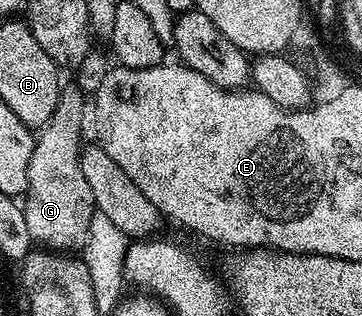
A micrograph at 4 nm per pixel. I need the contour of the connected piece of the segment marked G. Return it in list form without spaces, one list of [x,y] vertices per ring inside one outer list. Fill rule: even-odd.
[[[69,88],[61,91],[54,114],[35,139],[22,204],[33,243],[59,252],[72,252],[83,247],[90,222],[96,214],[93,195],[83,177],[80,162],[80,150],[84,142],[81,136],[85,99],[78,88]]]

